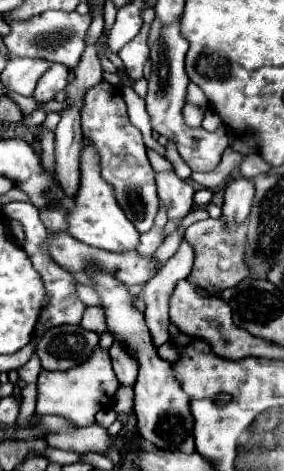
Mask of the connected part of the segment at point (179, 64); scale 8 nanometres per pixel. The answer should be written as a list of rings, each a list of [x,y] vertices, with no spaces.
[[[179,21],[161,27],[159,37],[151,47],[153,69],[151,69],[149,93],[147,93],[145,101],[147,101],[147,113],[151,115],[151,127],[177,145],[179,155],[191,167],[191,171],[203,171],[205,173],[205,171],[213,171],[219,165],[223,151],[231,143],[231,135],[229,135],[225,125],[221,125],[217,131],[209,133],[205,129],[189,129],[183,123],[181,109],[185,105],[185,93],[187,93],[187,83],[189,83],[189,77],[185,73],[187,49],[189,49],[189,41],[181,35]]]

